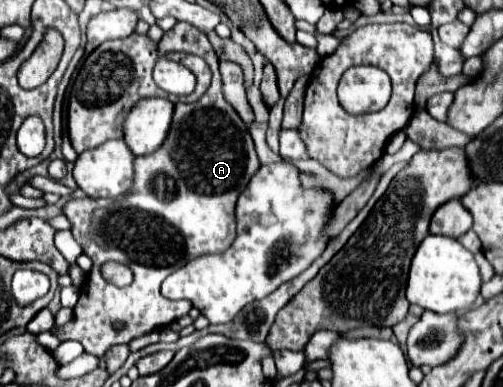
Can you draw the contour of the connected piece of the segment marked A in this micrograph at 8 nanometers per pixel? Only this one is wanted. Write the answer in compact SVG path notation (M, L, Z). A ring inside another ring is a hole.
M178 22L172 30L168 30L162 40L158 42L158 48L162 54L166 52L186 52L196 54L204 58L212 70L212 84L206 90L206 94L194 102L194 104L176 104L172 130L162 144L162 148L148 156L138 156L134 160L134 186L132 192L126 198L118 198L112 202L104 200L70 200L64 208L64 214L72 222L72 234L84 248L84 254L92 258L94 266L90 274L86 276L86 282L82 286L78 304L74 306L74 318L64 328L54 328L56 336L60 340L78 340L86 352L102 358L102 354L108 350L108 346L114 344L126 344L132 338L138 338L146 332L152 332L156 326L166 326L180 316L186 316L192 304L188 300L168 300L160 294L160 284L164 278L172 272L176 272L180 266L190 262L192 258L198 258L200 254L220 254L232 246L236 240L236 200L242 194L244 186L248 186L250 178L260 168L260 160L254 150L252 136L248 134L248 126L238 118L236 110L226 102L222 94L222 78L218 70L218 56L208 42L208 38L196 30L188 22ZM104 262L120 262L126 264L134 272L134 282L126 288L112 286L102 278L102 264ZM122 322L122 328L118 330L114 324Z

